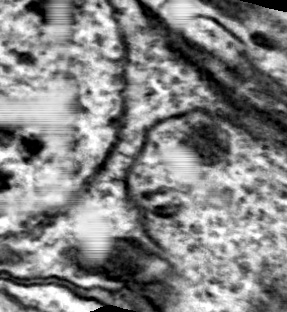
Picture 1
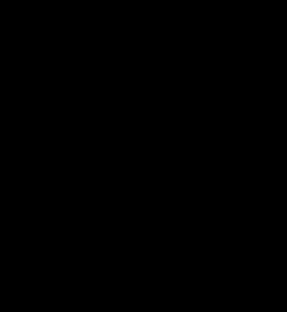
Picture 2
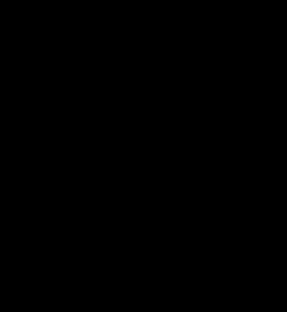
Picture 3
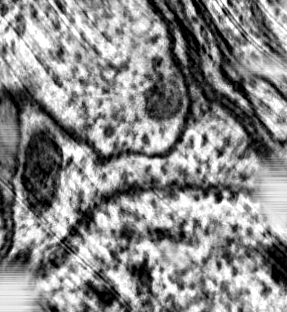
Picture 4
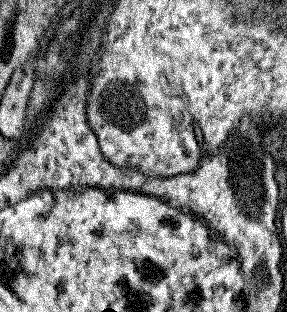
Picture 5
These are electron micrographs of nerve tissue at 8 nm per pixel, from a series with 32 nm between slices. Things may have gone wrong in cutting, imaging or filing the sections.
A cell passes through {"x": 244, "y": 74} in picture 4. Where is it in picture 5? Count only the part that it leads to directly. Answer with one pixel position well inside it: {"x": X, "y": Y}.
{"x": 12, "y": 116}

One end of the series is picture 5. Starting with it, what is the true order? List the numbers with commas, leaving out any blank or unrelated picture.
5, 1, 4

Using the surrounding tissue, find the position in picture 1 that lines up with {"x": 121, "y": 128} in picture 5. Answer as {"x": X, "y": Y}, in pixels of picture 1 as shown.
{"x": 183, "y": 139}

